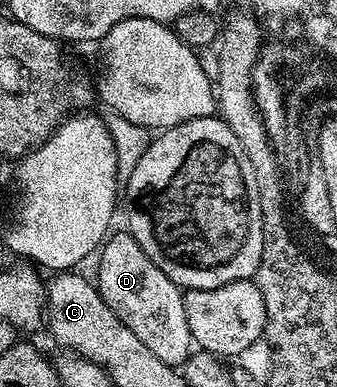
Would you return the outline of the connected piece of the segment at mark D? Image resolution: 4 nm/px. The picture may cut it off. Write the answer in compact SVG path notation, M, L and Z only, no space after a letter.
M112 234L98 252L99 295L105 301L107 311L117 313L119 320L152 351L157 361L176 369L182 368L193 352L183 291L172 279L165 277L153 261L149 261L145 249L137 245L132 235L122 234Z

